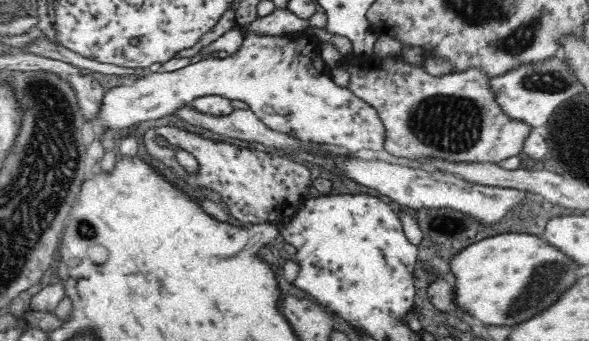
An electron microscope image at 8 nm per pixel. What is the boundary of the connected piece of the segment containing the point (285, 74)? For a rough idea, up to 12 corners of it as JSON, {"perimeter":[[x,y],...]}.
{"perimeter":[[306,29],[146,70],[104,94],[96,135],[242,100],[308,143],[382,150],[377,112],[324,74]]}

